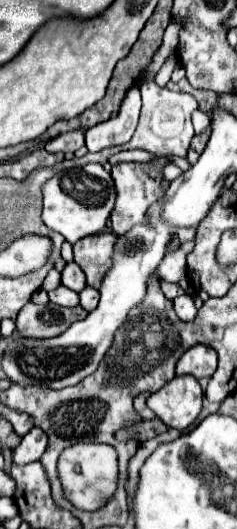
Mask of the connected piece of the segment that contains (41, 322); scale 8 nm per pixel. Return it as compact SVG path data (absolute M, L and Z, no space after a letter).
M26 303L24 309L18 313L16 329L22 337L34 337L34 339L48 339L60 335L70 323L84 319L88 313L78 305L78 307L60 307L54 303L46 305L36 305L36 303Z

